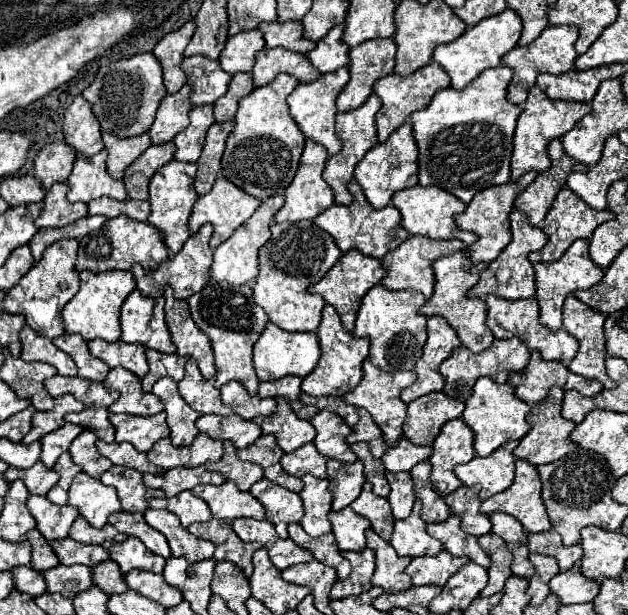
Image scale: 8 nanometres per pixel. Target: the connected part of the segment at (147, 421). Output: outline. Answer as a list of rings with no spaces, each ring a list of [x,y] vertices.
[[[160,412],[156,416],[110,414],[108,418],[116,428],[116,442],[130,442],[140,452],[148,452],[154,442],[170,434],[166,424],[166,412]]]

